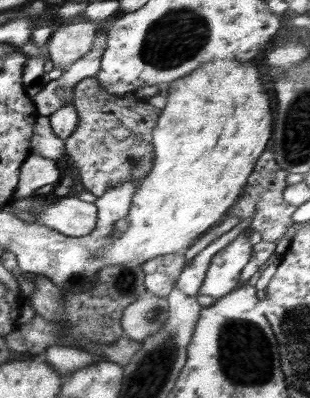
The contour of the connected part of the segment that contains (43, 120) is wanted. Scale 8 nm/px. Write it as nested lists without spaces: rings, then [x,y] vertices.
[[[38,115],[30,141],[31,154],[54,160],[62,167],[66,165],[66,142],[55,136],[49,117]]]

